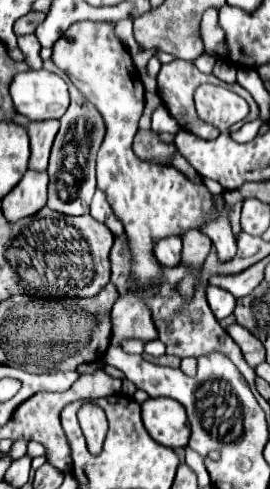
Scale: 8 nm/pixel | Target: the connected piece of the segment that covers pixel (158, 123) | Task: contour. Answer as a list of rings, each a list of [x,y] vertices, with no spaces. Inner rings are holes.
[[[162,105],[154,111],[152,115],[152,129],[156,133],[178,133],[180,131],[180,125],[178,121],[168,113],[168,109]]]

